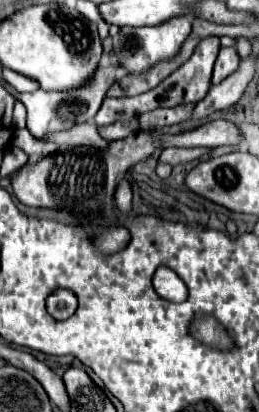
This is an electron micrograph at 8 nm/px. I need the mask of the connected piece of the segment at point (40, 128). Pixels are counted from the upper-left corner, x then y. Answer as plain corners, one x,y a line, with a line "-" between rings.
115,67
103,69
95,73
95,83
91,87
83,87
79,91
69,91
69,93
49,93
49,91
33,91
33,93
23,93
17,95
17,99
27,107
27,129
31,131
33,137
45,137
53,131
67,131
77,123
89,123
93,121
95,113
99,111
103,97
107,93
107,79
115,79

